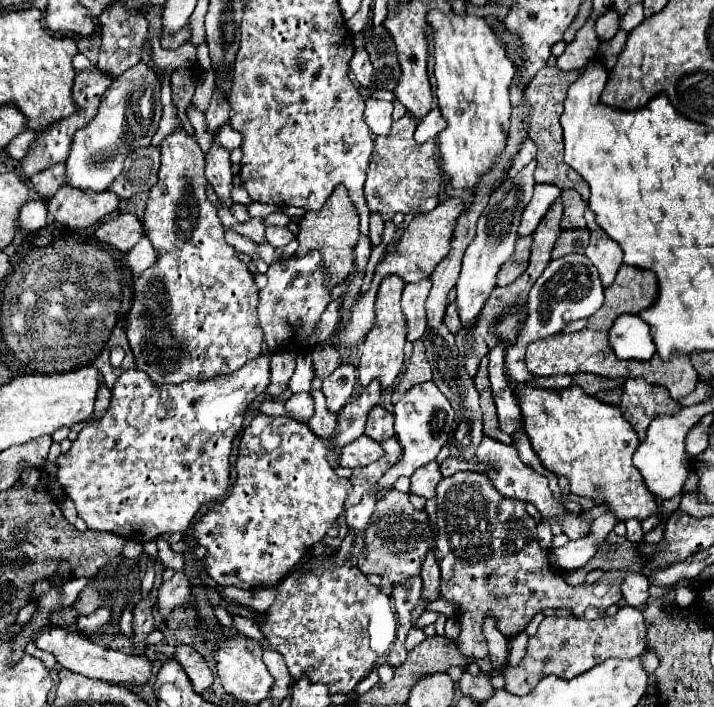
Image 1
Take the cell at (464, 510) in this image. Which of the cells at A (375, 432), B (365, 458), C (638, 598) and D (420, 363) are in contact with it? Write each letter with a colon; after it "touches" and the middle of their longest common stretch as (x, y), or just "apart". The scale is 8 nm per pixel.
A: apart
B: apart
C: touches (620, 587)
D: apart

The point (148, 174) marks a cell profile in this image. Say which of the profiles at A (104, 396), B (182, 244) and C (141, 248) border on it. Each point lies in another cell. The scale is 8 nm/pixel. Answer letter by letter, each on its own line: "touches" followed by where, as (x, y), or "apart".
A: apart
B: touches (158, 169)
C: apart

